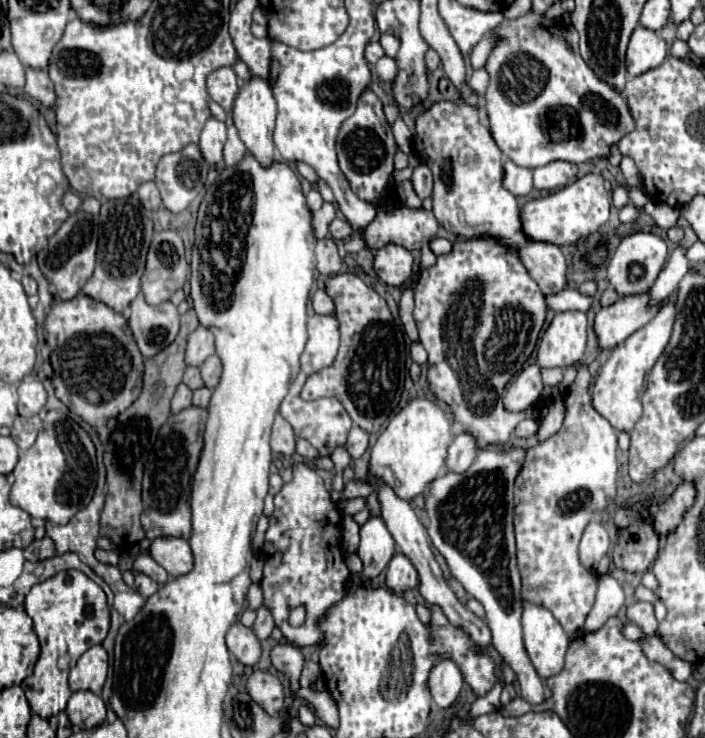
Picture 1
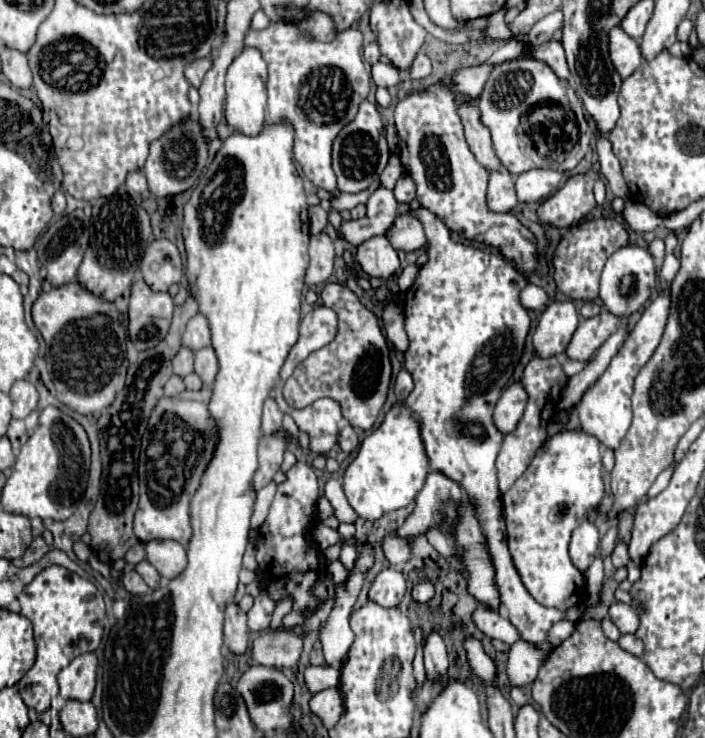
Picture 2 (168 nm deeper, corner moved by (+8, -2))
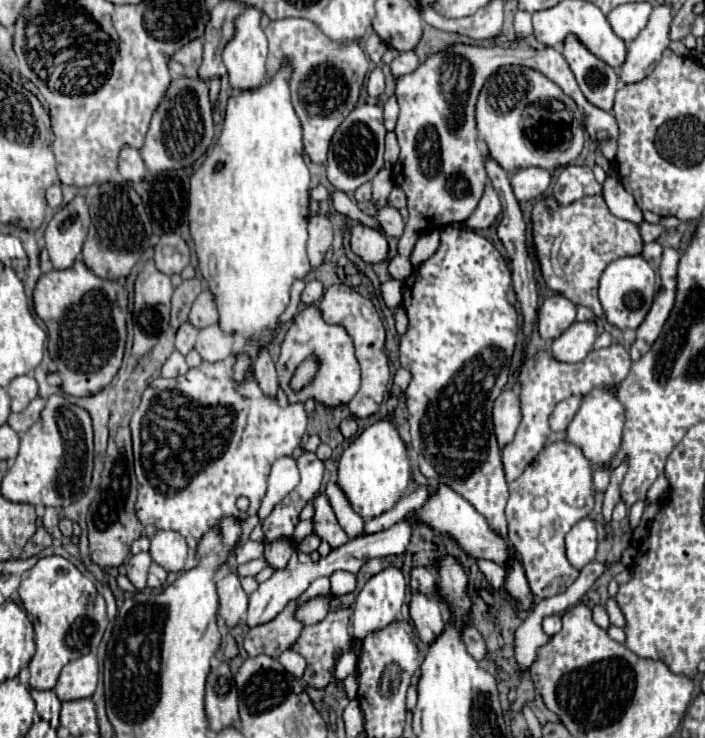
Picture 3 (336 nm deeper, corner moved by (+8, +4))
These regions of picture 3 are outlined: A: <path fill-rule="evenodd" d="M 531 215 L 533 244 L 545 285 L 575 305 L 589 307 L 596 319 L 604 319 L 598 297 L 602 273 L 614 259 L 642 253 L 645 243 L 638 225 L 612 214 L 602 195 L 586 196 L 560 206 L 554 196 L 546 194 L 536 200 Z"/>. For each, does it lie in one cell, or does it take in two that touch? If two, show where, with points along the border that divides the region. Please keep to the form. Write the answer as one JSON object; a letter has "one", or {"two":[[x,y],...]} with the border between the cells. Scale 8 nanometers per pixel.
{"A":"one"}

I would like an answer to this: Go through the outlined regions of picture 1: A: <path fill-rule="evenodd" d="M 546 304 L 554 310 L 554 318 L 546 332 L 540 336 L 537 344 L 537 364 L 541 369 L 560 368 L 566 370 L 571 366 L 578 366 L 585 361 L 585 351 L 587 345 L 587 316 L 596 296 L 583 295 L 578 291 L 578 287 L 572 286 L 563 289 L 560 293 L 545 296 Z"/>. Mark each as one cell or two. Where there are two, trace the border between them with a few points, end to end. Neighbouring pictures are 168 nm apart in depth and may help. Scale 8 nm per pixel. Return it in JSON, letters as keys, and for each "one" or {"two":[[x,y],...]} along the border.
{"A":{"two":[[555,312],[580,310],[586,313]]}}

